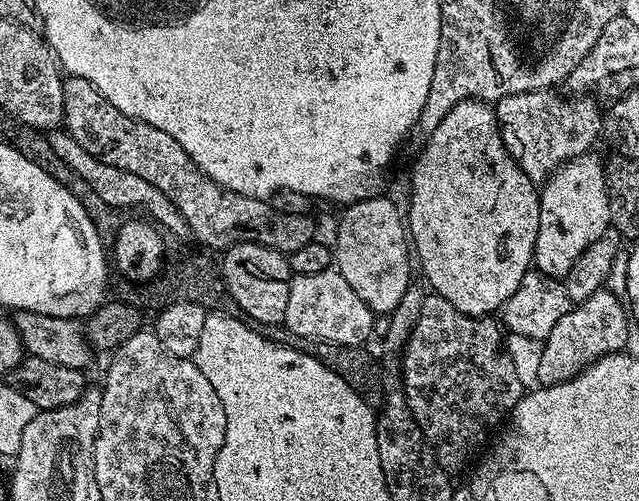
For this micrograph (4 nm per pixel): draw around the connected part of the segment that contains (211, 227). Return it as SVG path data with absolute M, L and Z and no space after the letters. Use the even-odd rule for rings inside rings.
M68 77L64 79L64 122L68 134L86 149L98 161L106 161L106 165L114 165L114 169L126 169L130 173L135 173L138 177L143 177L154 185L154 189L162 189L166 197L182 213L186 221L191 238L197 239L204 247L213 247L217 253L223 253L236 243L257 243L263 247L269 247L275 251L281 251L282 254L289 256L294 253L294 249L302 249L302 245L313 242L317 238L316 223L312 220L311 214L306 215L287 215L276 210L271 202L246 197L242 193L225 191L222 185L218 185L210 177L206 177L196 166L194 161L170 137L170 133L162 133L162 129L154 129L154 125L146 125L146 121L130 117L126 113L119 111L114 105L110 105L100 93L94 89L85 79Z

